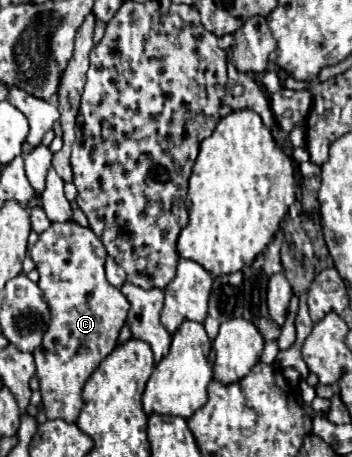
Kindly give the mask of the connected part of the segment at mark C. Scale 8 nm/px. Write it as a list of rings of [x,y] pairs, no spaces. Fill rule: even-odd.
[[[72,220],[52,224],[46,232],[40,234],[38,242],[30,248],[30,256],[40,274],[38,288],[44,292],[44,302],[48,304],[48,310],[50,310],[50,324],[44,332],[44,340],[40,348],[32,352],[36,362],[36,376],[40,380],[44,414],[50,420],[62,418],[66,422],[76,422],[84,406],[82,388],[90,378],[90,374],[98,368],[98,364],[114,350],[118,342],[118,332],[128,316],[130,304],[124,298],[124,294],[106,280],[106,274],[104,274],[106,248],[90,228],[84,228]]]

